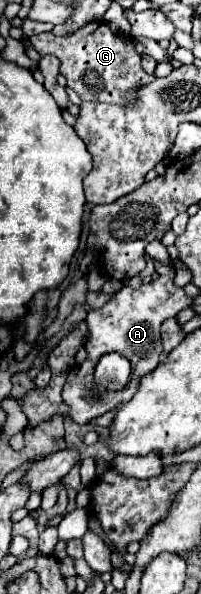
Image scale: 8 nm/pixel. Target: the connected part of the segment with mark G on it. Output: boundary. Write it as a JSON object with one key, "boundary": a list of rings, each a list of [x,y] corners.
{"boundary":[[[103,21],[87,23],[75,33],[57,37],[51,31],[29,37],[31,45],[41,55],[57,55],[61,61],[61,73],[67,77],[67,85],[79,93],[83,101],[103,101],[103,103],[125,103],[123,99],[129,91],[143,83],[151,83],[155,77],[145,73],[141,67],[141,55],[135,51],[135,41],[125,35],[117,35]]]}

